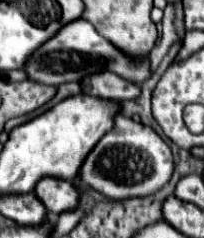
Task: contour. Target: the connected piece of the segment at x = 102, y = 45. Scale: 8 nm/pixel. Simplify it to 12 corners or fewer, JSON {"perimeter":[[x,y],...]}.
{"perimeter":[[71,21],[25,63],[53,85],[113,71],[133,83],[151,75],[91,23]]}

